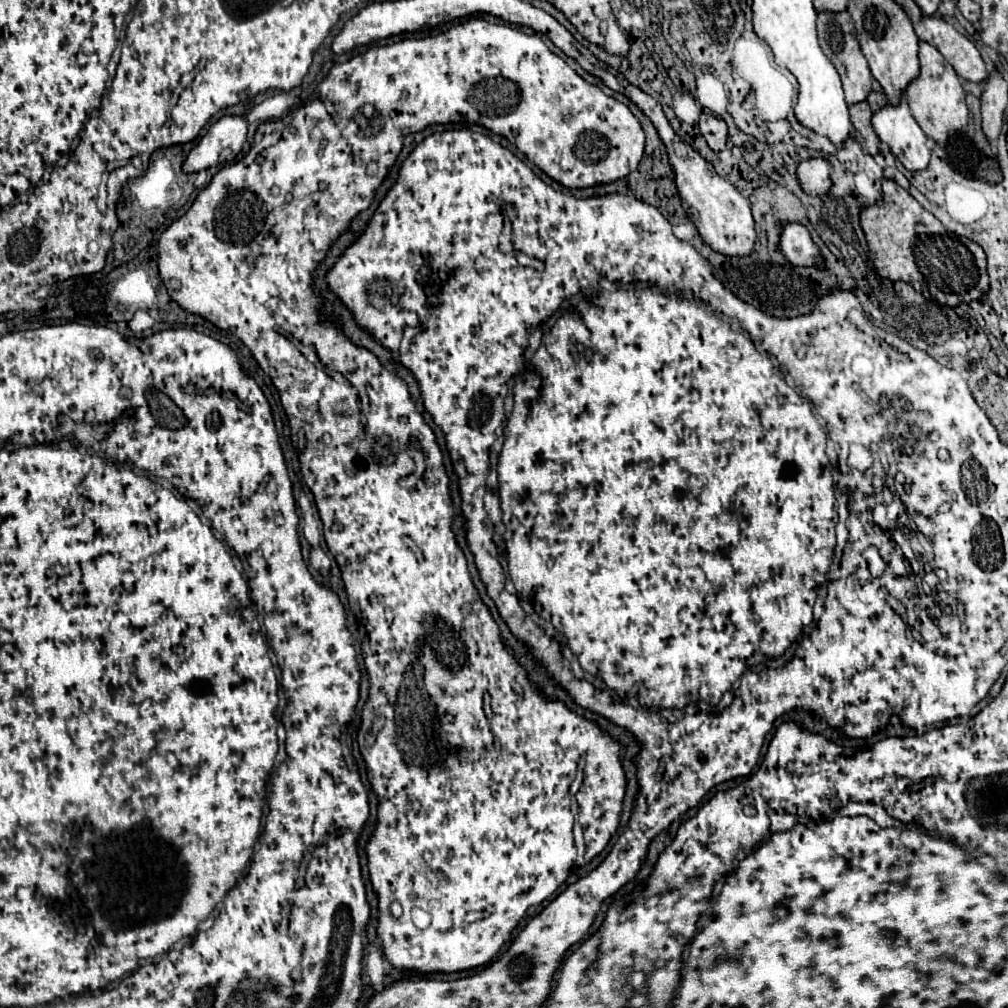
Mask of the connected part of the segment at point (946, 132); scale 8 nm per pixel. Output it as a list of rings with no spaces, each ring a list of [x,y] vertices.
[[[920,41],[918,59],[920,59],[920,73],[914,81],[908,83],[906,97],[910,103],[910,111],[916,119],[916,123],[920,125],[920,129],[932,141],[942,143],[952,133],[962,131],[968,125],[968,107],[964,101],[964,89],[962,89],[960,77],[952,69],[952,65],[940,55],[940,51],[934,45]]]

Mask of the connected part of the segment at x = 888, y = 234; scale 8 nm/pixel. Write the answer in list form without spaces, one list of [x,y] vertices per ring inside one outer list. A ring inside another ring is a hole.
[[[882,179],[882,199],[878,203],[862,207],[860,225],[868,241],[870,259],[880,277],[906,281],[914,289],[920,289],[924,297],[948,307],[956,307],[958,301],[970,303],[988,291],[984,249],[948,233],[932,213],[892,179]]]

